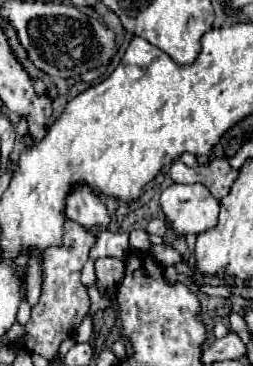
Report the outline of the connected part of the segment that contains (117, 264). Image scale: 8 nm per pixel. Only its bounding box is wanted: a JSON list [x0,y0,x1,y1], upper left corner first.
[95,257,125,287]

